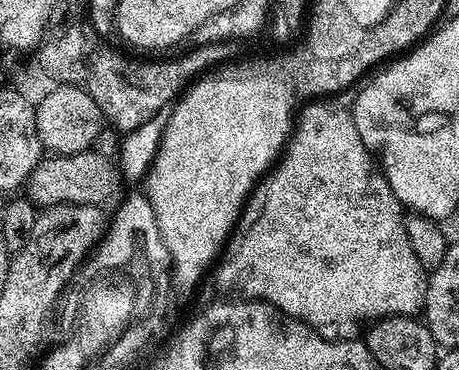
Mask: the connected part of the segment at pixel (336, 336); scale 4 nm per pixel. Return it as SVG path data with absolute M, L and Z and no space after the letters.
M315 100L307 104L303 111L301 111L302 109L298 111L293 133L290 135L277 165L270 171L269 179L271 178L271 183L267 186L267 195L263 198L263 207L260 208L259 215L252 220L251 227L244 232L243 239L236 244L231 259L220 268L217 282L220 287L232 286L233 289L240 290L243 296L248 299L267 302L290 318L295 318L297 321L310 326L321 337L328 338L330 342L338 342L354 339L358 335L355 333L358 332L359 325L361 325L361 330L364 324L370 323L372 320L388 316L418 315L424 309L427 300L429 274L428 271L424 270L421 260L417 260L413 248L409 245L409 236L405 236L405 207L389 188L387 178L377 165L372 151L368 150L367 145L361 140L361 132L357 132L354 113L348 107L346 110L345 107L334 106L331 102L334 101Z

